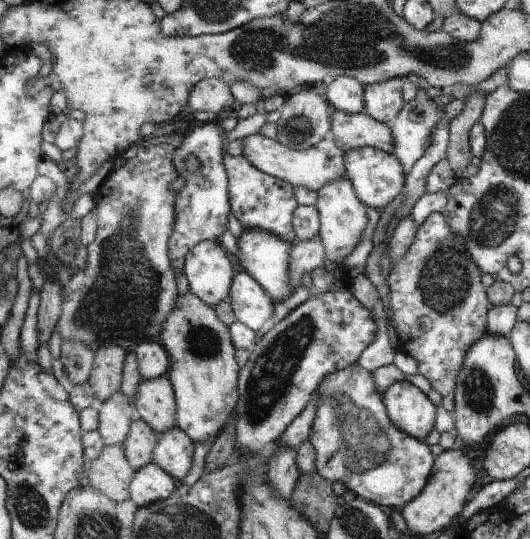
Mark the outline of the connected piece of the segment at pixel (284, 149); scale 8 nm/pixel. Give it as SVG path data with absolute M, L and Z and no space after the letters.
M259 132L242 139L242 154L249 159L251 165L275 176L275 179L291 184L292 188L303 187L315 192L333 179L346 177L343 169L343 148L330 138L318 141L309 149L293 151L290 147L277 143Z

